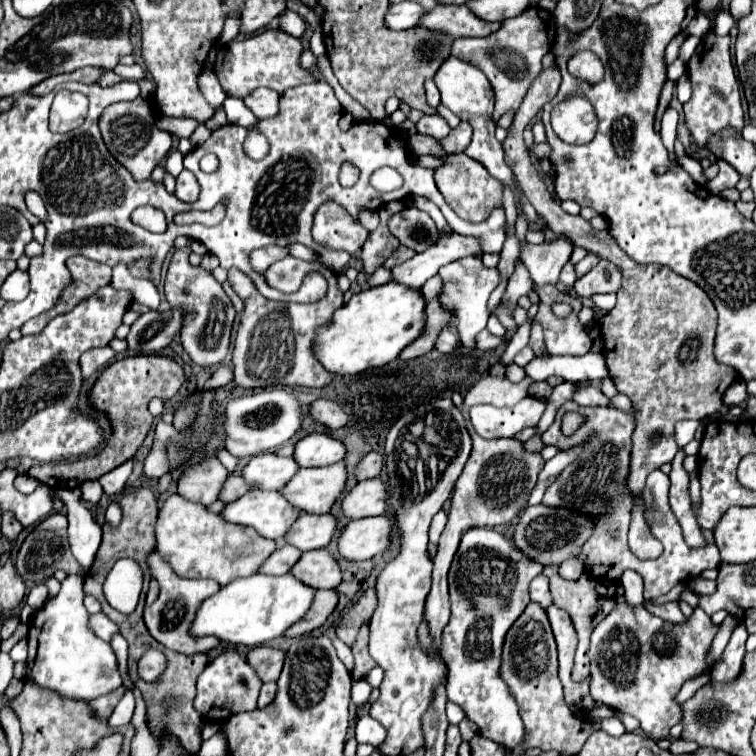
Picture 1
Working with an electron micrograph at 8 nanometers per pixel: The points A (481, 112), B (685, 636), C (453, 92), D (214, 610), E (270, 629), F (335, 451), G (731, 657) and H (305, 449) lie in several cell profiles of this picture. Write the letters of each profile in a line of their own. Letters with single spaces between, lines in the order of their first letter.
A C
B
D E
F H
G

